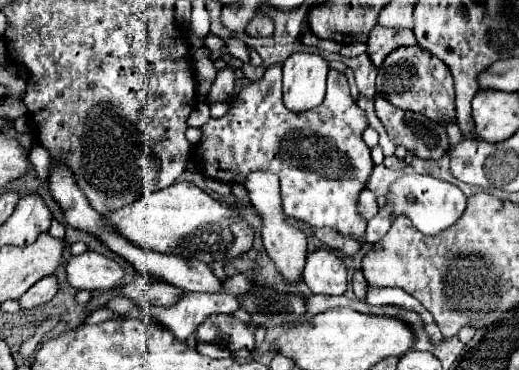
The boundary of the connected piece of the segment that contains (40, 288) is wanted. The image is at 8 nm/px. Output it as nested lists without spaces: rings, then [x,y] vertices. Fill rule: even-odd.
[[[48,275],[44,279],[40,279],[38,283],[34,283],[22,297],[20,297],[20,305],[24,311],[30,311],[38,305],[48,303],[50,299],[54,299],[54,295],[58,293],[58,279],[54,275]]]

